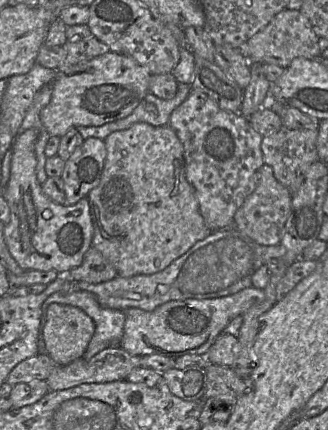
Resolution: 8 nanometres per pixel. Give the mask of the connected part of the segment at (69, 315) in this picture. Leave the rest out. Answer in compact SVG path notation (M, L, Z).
M50 304L41 329L44 351L59 366L83 357L95 331L93 320L81 309Z

